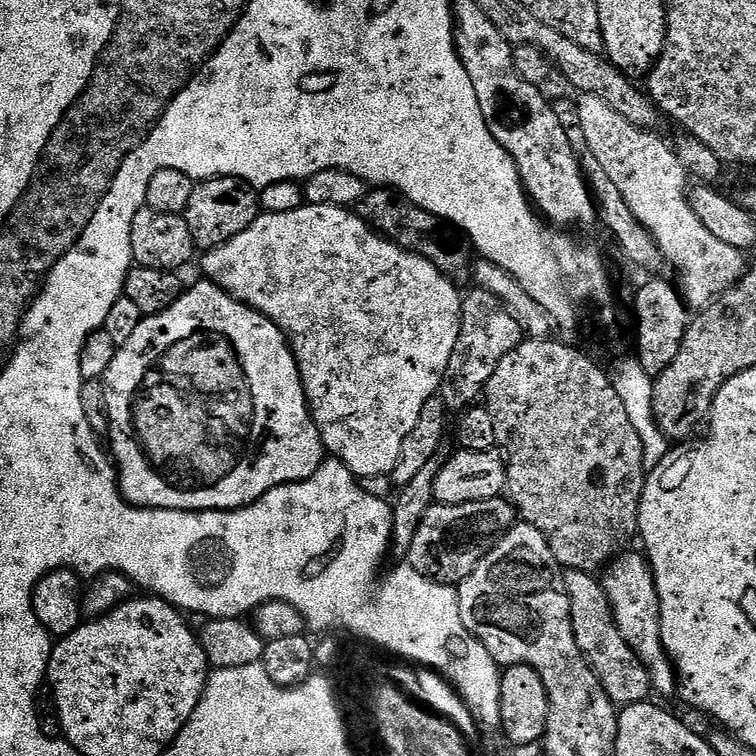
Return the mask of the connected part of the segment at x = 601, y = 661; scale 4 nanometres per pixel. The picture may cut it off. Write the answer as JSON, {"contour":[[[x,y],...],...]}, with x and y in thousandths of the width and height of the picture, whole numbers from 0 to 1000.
{"contour":[[[747,755],[749,786],[754,791],[754,817],[759,828],[759,844],[765,849],[765,860],[775,870],[775,876],[786,886],[796,913],[816,934],[851,931],[858,925],[862,914],[854,881],[840,868],[839,860],[823,844],[808,798],[799,783],[799,774],[780,757]]]}

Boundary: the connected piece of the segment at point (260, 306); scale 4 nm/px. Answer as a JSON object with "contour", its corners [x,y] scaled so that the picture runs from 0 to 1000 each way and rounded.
{"contour":[[[406,267],[382,280],[349,280],[340,284],[339,292],[325,304],[320,304],[320,310],[304,315],[304,320],[294,325],[271,332],[269,339],[270,360],[275,364],[271,366],[279,374],[337,413],[344,413],[352,422],[360,423],[376,440],[386,459],[386,467],[392,470],[392,483],[402,507],[402,525],[407,529],[413,556],[421,563],[430,594],[443,607],[454,611],[472,632],[512,630],[521,623],[532,607],[532,590],[537,579],[542,579],[548,563],[553,563],[553,553],[563,532],[581,520],[587,505],[601,458],[608,446],[608,417],[614,413],[610,382],[597,370],[591,370],[563,341],[532,331],[517,317],[493,307],[470,279]]]}

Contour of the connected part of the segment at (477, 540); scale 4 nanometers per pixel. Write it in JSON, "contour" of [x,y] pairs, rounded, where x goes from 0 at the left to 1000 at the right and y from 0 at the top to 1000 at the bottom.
{"contour":[[[667,659],[615,667],[573,665],[553,696],[553,706],[548,706],[548,717],[537,726],[538,745],[565,767],[607,775],[630,745],[649,731],[657,710],[671,704],[684,688],[683,671]]]}

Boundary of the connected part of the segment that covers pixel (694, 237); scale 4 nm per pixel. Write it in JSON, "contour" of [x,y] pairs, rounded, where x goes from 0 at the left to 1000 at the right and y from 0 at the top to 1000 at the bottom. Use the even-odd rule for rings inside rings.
{"contour":[[[767,127],[761,139],[782,202],[817,246],[839,288],[869,321],[882,353],[894,358],[892,370],[905,401],[915,410],[938,407],[984,366],[985,335],[971,325],[960,325],[960,320],[950,320],[950,315],[929,299],[929,288],[918,283],[910,266],[913,231],[885,187],[882,190],[868,181],[866,173],[828,161],[823,151],[815,149],[792,130]]]}

